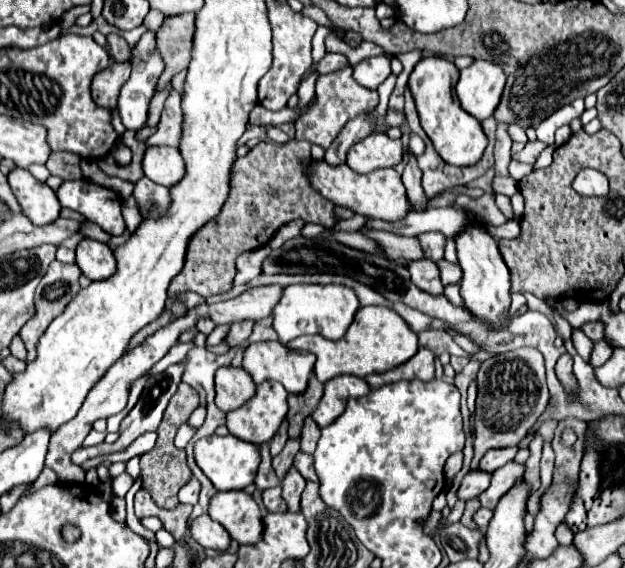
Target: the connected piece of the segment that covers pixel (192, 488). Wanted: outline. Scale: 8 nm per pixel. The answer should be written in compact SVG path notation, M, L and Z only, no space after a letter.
M192 478L192 480L184 486L184 490L180 490L180 502L194 506L194 504L198 502L198 492L200 492L200 482L198 482L196 478Z

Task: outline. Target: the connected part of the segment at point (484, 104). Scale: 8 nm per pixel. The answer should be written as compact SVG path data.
M474 60L472 66L460 72L456 84L456 96L462 108L476 120L486 120L500 104L500 96L506 84L506 76L498 64L486 60Z

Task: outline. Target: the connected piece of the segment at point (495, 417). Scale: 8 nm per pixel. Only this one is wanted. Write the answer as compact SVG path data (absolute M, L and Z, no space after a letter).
M518 348L498 354L482 362L478 370L478 398L474 416L474 458L470 470L478 470L484 452L492 448L508 448L520 444L536 418L548 406L548 388L544 378L544 358L536 348Z

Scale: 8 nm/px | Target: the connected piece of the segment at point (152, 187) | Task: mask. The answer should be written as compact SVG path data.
M142 178L134 186L134 198L142 210L142 218L148 218L149 212L164 212L168 208L168 190L166 186L156 184L148 178Z

